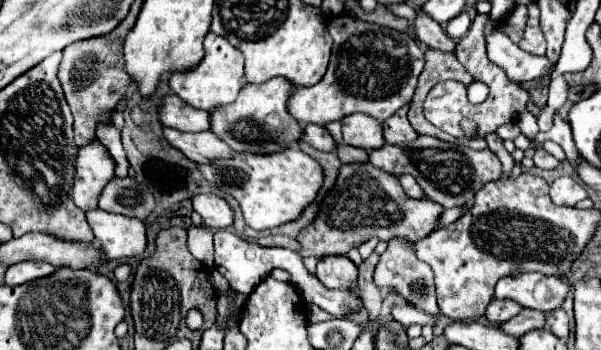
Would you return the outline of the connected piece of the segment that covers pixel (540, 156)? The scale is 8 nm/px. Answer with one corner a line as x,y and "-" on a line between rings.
539,147
539,149
535,151
533,161
535,161
535,167
539,167
539,169
555,169
555,167
559,165
559,161
557,161
553,155
549,155
543,147

